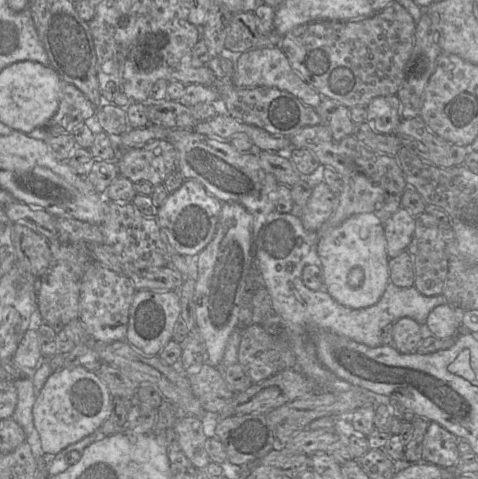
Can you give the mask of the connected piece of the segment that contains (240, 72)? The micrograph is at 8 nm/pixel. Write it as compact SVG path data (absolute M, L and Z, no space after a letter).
M280 46L253 48L236 55L235 73L231 80L238 88L269 87L288 91L313 108L321 103L323 97L292 67Z

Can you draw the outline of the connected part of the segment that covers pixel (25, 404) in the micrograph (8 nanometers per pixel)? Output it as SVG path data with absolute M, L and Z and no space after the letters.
M30 378L17 379L13 383L17 390L18 402L11 418L23 428L26 441L37 459L45 453L42 451L40 437L33 422L32 409L37 398L34 385Z

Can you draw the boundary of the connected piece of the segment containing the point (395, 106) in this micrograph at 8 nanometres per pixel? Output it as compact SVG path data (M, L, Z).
M396 95L374 98L366 107L367 121L382 134L394 134L401 117L401 102Z

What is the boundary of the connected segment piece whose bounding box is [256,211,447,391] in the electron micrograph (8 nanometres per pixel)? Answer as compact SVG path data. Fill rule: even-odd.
M270 213L256 239L256 251L262 284L267 289L274 314L278 317L277 335L283 338L295 356L295 367L286 370L299 370L313 379L325 391L339 391L345 382L337 378L318 360L311 332L326 331L346 337L371 348L382 345L381 333L388 324L409 317L418 322L422 330L428 332L427 318L437 306L447 302L441 295L425 296L414 286L398 287L391 281L387 284L380 300L373 306L352 309L336 302L326 291L314 291L306 287L302 272L308 264L318 264L318 235L316 231L304 228L297 213Z

